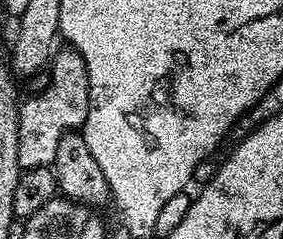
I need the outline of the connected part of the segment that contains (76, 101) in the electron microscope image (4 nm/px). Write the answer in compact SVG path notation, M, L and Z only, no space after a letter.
M62 49L50 62L49 85L21 104L18 119L18 163L21 170L51 166L54 155L58 155L58 143L62 143L66 134L79 130L80 124L83 121L85 124L92 112L92 92L86 63L77 49Z

